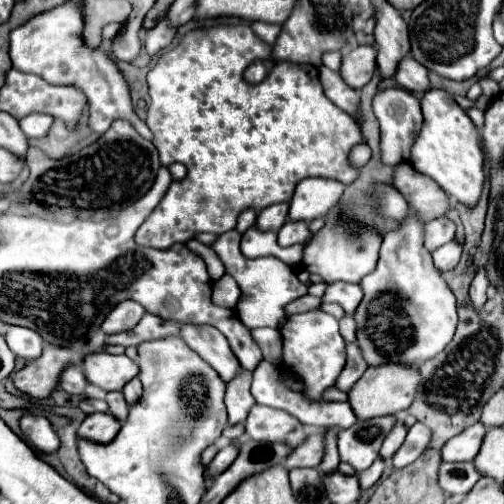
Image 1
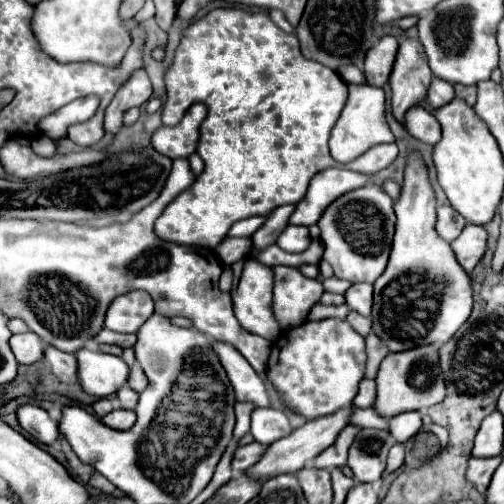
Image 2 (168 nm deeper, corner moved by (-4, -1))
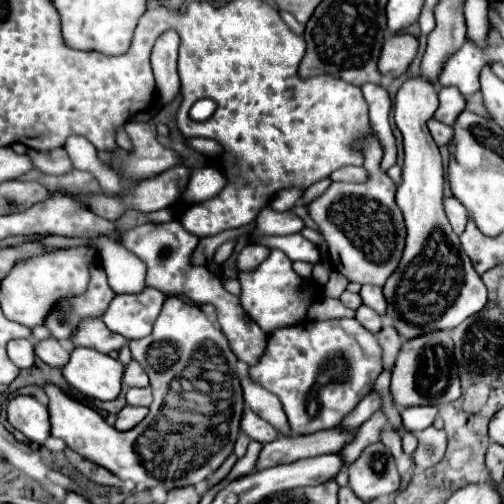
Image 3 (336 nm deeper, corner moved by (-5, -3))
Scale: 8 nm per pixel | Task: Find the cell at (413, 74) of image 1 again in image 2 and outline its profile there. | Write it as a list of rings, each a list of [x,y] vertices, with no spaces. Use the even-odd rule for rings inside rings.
[[[433,78],[431,84],[429,84],[429,90],[427,90],[427,102],[433,106],[433,108],[439,108],[443,104],[447,104],[447,100],[451,100],[455,96],[453,92],[453,86],[445,80],[439,80],[439,78]]]

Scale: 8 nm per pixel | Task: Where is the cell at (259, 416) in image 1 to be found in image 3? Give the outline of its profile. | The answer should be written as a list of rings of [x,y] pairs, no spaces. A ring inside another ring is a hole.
[[[246,408],[244,414],[242,414],[240,430],[242,430],[250,440],[258,440],[258,442],[262,442],[262,444],[276,440],[276,430],[272,430],[272,426],[270,426],[268,422],[264,422],[258,414],[254,414],[250,408]]]

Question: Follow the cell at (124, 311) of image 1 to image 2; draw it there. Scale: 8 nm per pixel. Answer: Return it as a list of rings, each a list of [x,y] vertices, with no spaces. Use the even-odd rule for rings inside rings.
[[[143,290],[115,298],[107,310],[105,328],[113,332],[137,332],[153,316],[153,300]]]

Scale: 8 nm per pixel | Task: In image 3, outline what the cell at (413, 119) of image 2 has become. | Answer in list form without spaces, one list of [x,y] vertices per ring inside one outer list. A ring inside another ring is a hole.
[[[432,118],[432,122],[428,122],[428,128],[438,146],[446,146],[454,136],[454,130],[450,126],[444,126],[442,122],[436,122],[434,118]]]

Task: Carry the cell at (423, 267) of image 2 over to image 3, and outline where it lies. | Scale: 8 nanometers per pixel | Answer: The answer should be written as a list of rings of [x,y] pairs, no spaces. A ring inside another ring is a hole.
[[[422,76],[410,78],[402,84],[396,96],[394,106],[394,120],[404,136],[404,166],[402,166],[402,184],[396,192],[396,202],[404,214],[406,220],[406,248],[400,260],[400,266],[396,272],[388,278],[384,284],[384,296],[388,298],[388,318],[394,322],[396,330],[402,334],[404,340],[416,338],[420,334],[428,334],[432,330],[452,330],[460,322],[464,322],[468,316],[480,312],[480,308],[486,306],[486,286],[478,272],[474,270],[470,258],[464,254],[460,246],[460,238],[452,232],[452,226],[444,214],[442,198],[444,198],[444,168],[442,168],[442,156],[428,132],[428,120],[434,116],[438,106],[438,94],[436,88],[424,80]]]

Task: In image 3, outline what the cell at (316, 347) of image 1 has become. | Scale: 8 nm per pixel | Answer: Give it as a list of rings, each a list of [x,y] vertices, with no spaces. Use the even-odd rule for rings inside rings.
[[[334,318],[274,330],[268,336],[266,352],[248,368],[248,376],[278,396],[292,434],[300,436],[340,426],[356,404],[372,392],[382,370],[382,348],[376,334],[368,332],[356,318]]]

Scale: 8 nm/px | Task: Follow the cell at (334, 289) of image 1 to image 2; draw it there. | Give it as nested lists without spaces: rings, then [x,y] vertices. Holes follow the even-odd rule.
[[[353,284],[345,292],[345,304],[359,312],[361,316],[371,314],[371,300],[373,300],[373,286],[371,284]]]

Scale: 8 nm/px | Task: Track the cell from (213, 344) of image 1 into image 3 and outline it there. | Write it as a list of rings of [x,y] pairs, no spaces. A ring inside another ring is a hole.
[[[242,374],[240,378],[242,388],[244,388],[244,402],[248,408],[252,408],[256,414],[260,414],[260,418],[268,420],[278,436],[290,436],[290,426],[288,426],[288,418],[282,410],[280,400],[270,394],[268,390],[264,390],[262,386],[258,386],[256,382],[252,382],[246,374]]]

